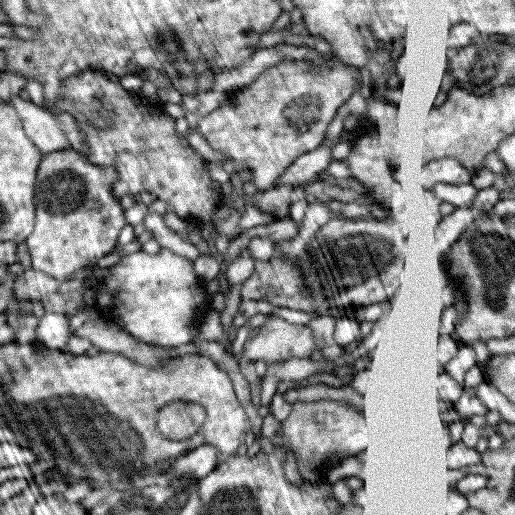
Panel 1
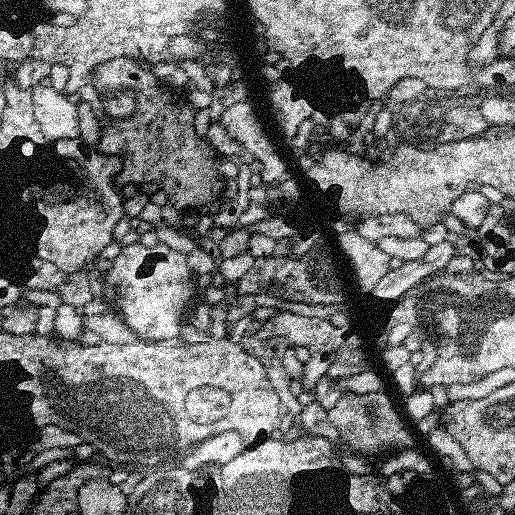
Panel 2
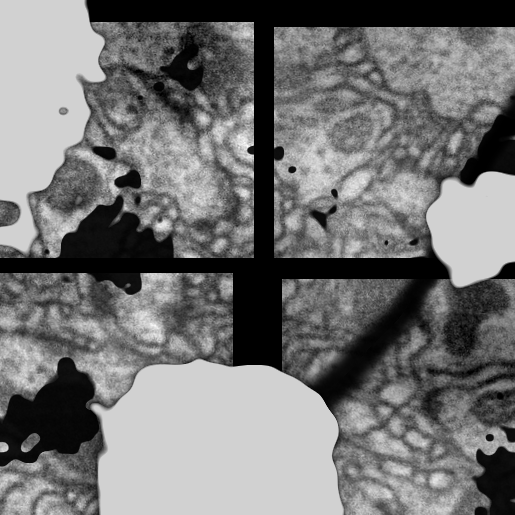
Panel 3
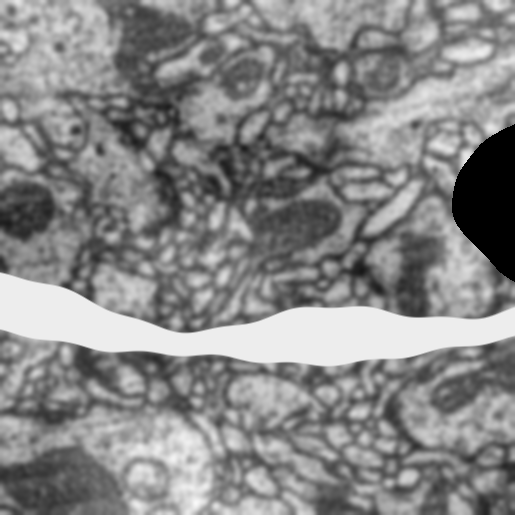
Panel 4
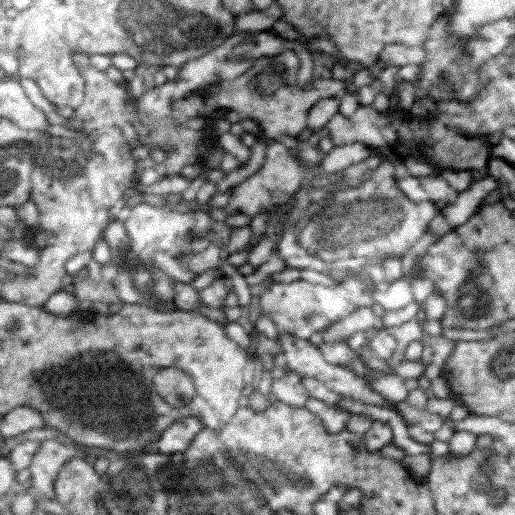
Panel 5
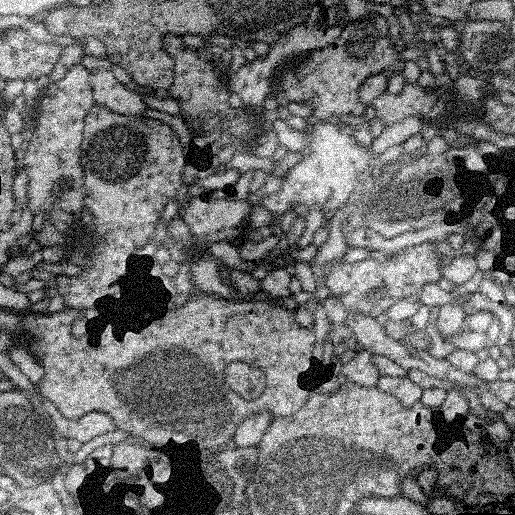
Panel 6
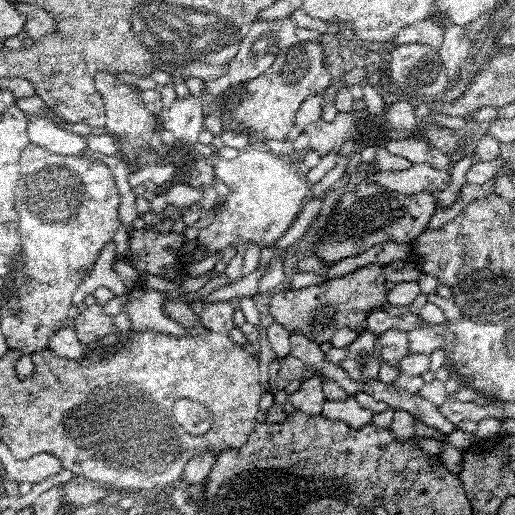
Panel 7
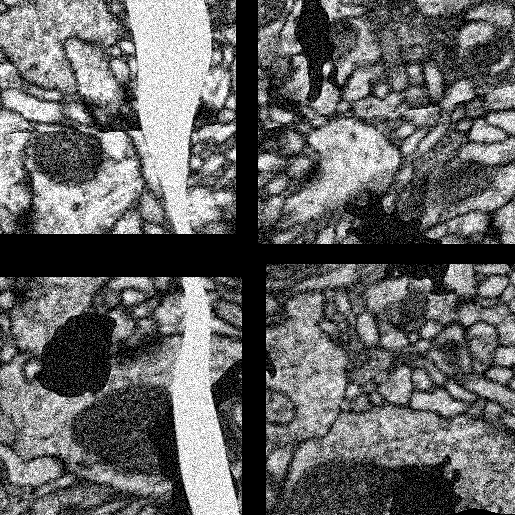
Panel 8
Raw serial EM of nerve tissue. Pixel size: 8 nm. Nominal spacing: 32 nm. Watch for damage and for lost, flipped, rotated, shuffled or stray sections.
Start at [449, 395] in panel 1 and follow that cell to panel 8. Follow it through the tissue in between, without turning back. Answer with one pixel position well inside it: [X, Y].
[483, 340]

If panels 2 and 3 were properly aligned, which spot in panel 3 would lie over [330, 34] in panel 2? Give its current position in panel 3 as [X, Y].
[417, 49]

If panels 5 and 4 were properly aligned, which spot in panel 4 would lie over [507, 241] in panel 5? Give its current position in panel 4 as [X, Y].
[446, 236]

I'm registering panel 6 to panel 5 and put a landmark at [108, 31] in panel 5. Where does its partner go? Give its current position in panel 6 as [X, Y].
[194, 9]

